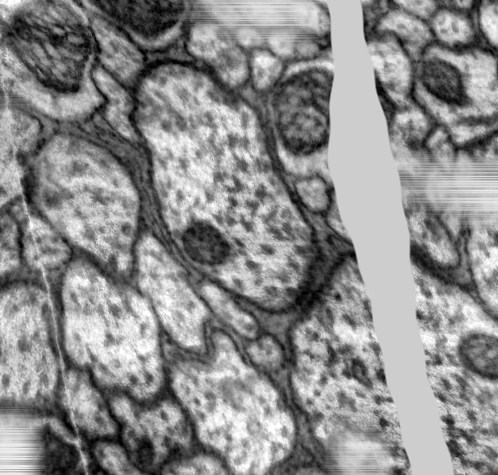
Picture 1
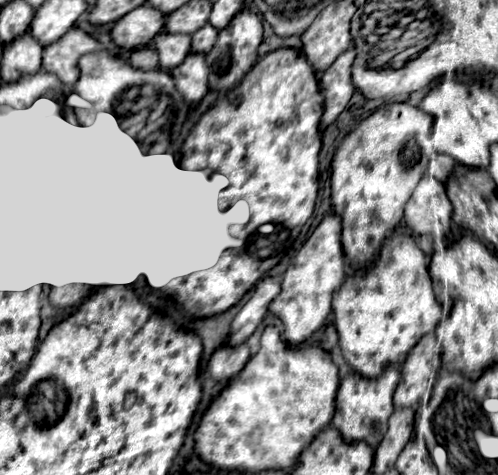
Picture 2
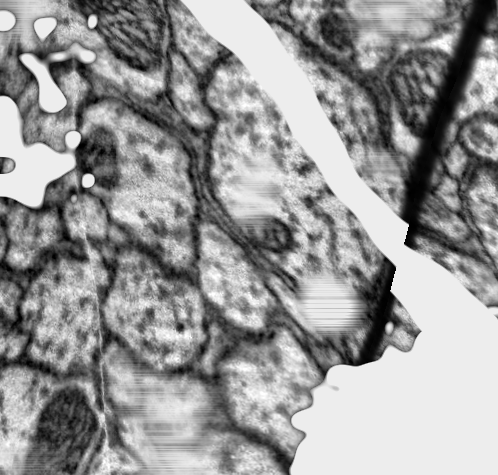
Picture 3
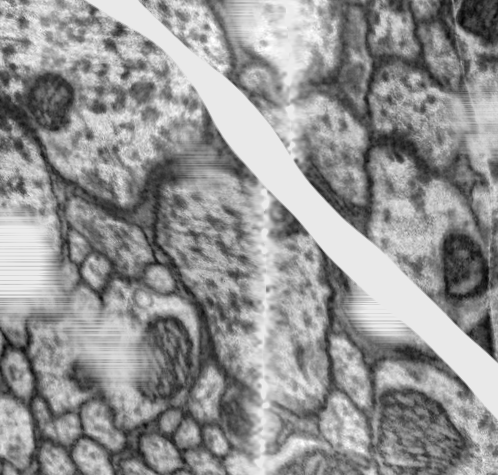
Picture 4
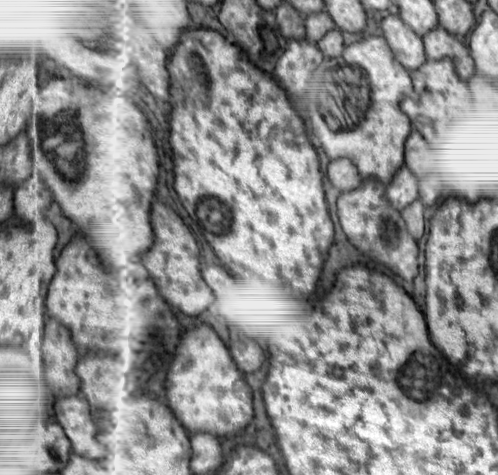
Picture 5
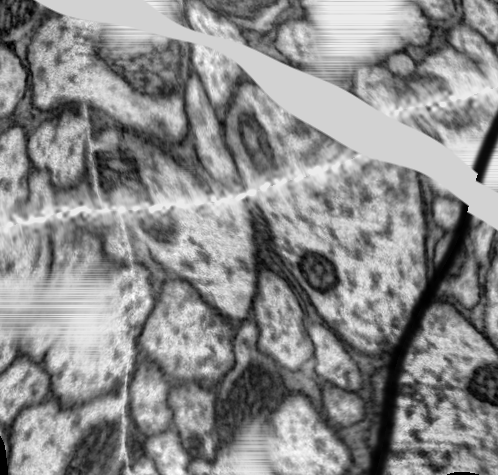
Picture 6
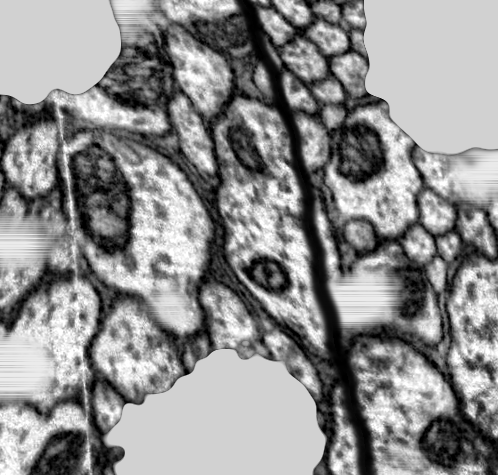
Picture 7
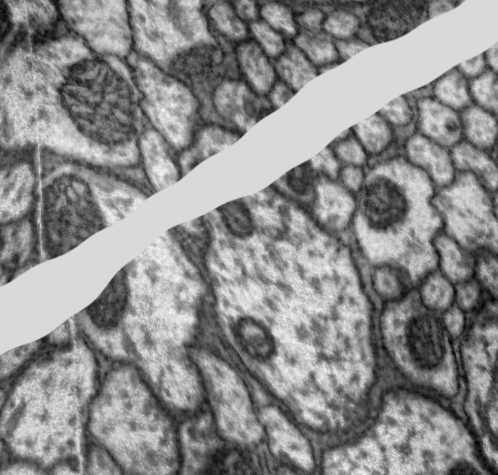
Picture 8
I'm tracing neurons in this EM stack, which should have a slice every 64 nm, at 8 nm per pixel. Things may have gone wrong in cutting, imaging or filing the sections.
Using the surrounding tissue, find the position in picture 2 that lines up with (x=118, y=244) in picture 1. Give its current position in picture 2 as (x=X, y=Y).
(x=357, y=214)

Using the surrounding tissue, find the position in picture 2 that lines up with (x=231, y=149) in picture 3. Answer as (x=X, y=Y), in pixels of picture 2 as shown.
(x=296, y=157)

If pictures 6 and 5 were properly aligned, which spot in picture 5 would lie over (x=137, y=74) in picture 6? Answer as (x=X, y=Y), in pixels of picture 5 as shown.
(x=88, y=37)

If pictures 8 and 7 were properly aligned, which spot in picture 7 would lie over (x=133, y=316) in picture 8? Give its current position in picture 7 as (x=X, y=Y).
(x=142, y=259)

